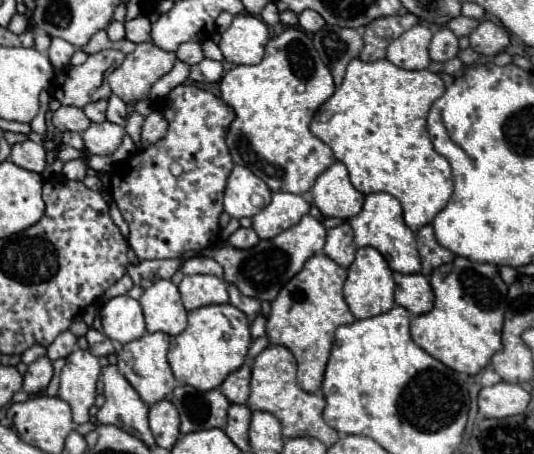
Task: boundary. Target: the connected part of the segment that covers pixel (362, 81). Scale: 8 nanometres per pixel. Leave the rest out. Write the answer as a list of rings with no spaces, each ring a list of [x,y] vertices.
[[[355,58],[348,64],[344,82],[336,88],[336,92],[318,108],[314,120],[310,122],[310,130],[324,144],[328,144],[336,156],[336,160],[344,162],[350,174],[350,182],[364,196],[372,192],[388,192],[400,200],[406,216],[406,226],[412,232],[430,224],[434,216],[448,204],[452,196],[452,170],[444,156],[440,156],[428,136],[426,130],[426,114],[434,100],[444,94],[444,82],[438,74],[430,70],[404,70],[394,66],[390,60],[362,62]]]

